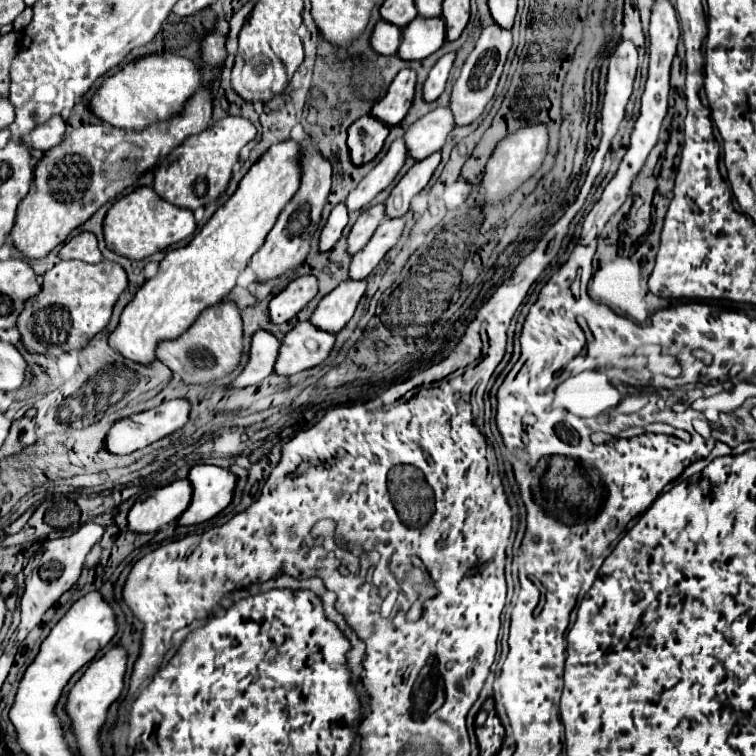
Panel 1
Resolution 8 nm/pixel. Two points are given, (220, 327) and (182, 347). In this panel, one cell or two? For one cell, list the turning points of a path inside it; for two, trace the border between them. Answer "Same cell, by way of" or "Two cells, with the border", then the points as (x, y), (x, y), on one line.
Same cell, by way of (201, 333)

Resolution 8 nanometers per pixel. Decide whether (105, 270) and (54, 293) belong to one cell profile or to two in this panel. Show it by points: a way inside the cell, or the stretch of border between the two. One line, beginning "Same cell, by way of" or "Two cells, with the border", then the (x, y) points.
Same cell, by way of (80, 278)

